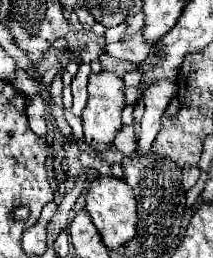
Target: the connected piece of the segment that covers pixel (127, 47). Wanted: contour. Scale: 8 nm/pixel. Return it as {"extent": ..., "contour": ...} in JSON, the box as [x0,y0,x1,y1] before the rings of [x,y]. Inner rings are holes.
{"extent":[106,34,154,62],"contour":[[[134,34],[130,40],[126,42],[114,42],[106,46],[106,52],[118,60],[128,60],[128,62],[142,62],[146,58],[146,54],[152,50],[154,44],[150,42],[142,42],[140,34]]]}

